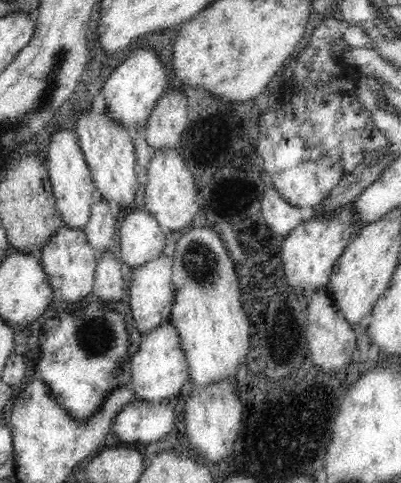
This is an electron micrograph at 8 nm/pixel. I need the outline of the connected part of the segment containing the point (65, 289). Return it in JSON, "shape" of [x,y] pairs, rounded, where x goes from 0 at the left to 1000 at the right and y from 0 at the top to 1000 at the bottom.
{"shape":[[[155,464],[107,511],[97,532],[132,605],[160,625],[190,634],[204,629],[214,613],[224,613],[244,526],[219,507],[212,474],[180,476]]]}

